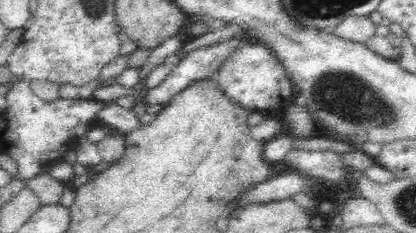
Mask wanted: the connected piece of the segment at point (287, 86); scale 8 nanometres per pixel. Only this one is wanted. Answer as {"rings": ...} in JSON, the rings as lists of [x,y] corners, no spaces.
{"rings":[[[247,44],[230,55],[227,62],[211,78],[229,98],[249,111],[281,108],[293,96],[294,84],[280,60],[264,44]]]}

